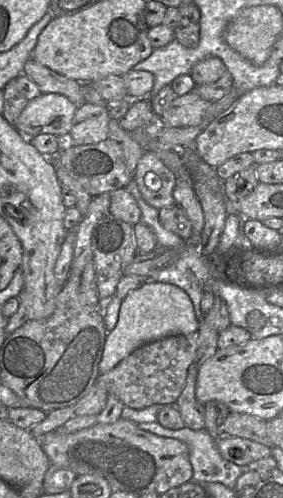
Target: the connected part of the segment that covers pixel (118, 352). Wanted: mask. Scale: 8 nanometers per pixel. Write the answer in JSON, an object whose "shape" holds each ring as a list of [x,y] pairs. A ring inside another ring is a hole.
{"shape":[[[154,282],[130,291],[122,300],[118,322],[115,328],[108,332],[105,340],[102,359],[99,363],[99,374],[105,374],[117,366],[124,358],[133,353],[136,349],[157,340],[169,336],[187,335],[198,331],[200,322],[196,316],[193,303],[189,295],[173,284]]]}

